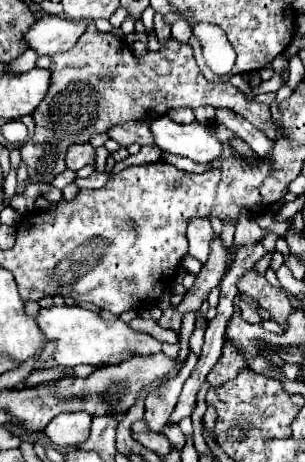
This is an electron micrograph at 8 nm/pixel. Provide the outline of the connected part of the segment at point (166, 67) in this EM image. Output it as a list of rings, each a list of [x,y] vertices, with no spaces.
[[[88,26],[88,30],[80,36],[80,40],[76,42],[76,46],[72,50],[52,56],[50,72],[52,72],[52,80],[50,80],[48,94],[46,94],[44,102],[40,102],[40,106],[32,112],[34,122],[36,122],[34,136],[20,146],[22,162],[28,168],[28,176],[38,182],[44,180],[44,174],[52,174],[52,180],[54,180],[60,172],[66,170],[64,158],[66,158],[66,150],[70,144],[90,142],[90,138],[94,134],[108,132],[112,126],[128,122],[128,120],[152,122],[158,116],[166,114],[168,110],[182,108],[182,106],[186,106],[186,108],[200,108],[200,106],[232,108],[234,112],[244,116],[248,122],[252,122],[268,138],[274,138],[274,140],[280,138],[278,130],[270,124],[270,108],[266,104],[260,104],[256,100],[248,102],[244,98],[244,94],[238,88],[230,86],[228,82],[218,82],[218,84],[208,82],[200,74],[200,68],[194,62],[192,48],[188,44],[180,44],[176,40],[170,40],[168,44],[164,44],[160,52],[146,52],[144,58],[136,58],[124,40],[120,40],[112,34],[98,32],[94,26]]]

